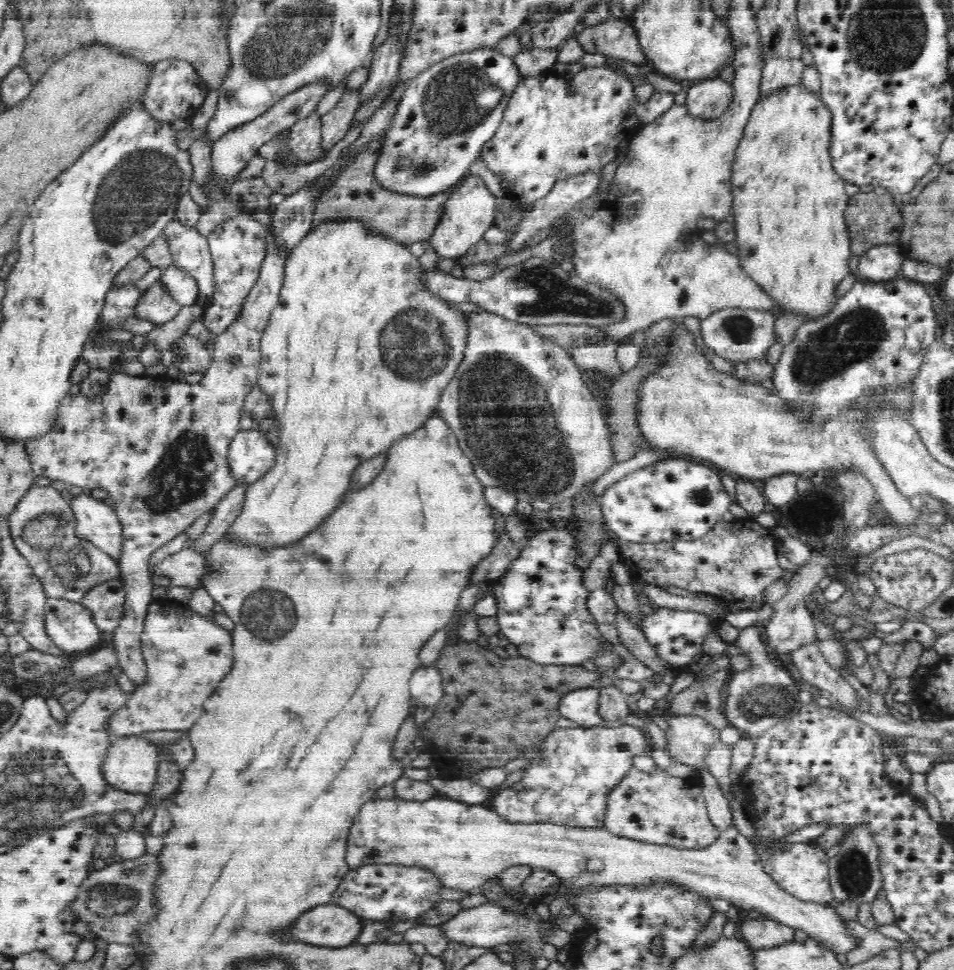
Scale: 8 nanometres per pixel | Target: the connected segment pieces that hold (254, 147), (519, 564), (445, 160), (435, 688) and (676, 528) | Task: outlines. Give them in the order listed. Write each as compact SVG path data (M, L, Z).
M324 86L300 88L300 90L280 100L272 110L260 116L254 122L237 128L235 131L228 132L217 143L214 143L210 155L209 180L202 185L208 205L205 208L200 208L200 216L203 212L210 212L214 204L229 201L229 193L244 178L244 172L246 172L245 170L249 165L250 159L258 155L260 148L266 142L270 142L278 132L282 132L294 126L296 122L306 120L306 118L310 118L310 116L316 114L318 104L322 102L322 98L327 93L326 90Z
M544 522L537 528L535 536L523 540L519 556L508 565L506 574L494 582L493 594L496 597L500 634L518 647L521 657L534 663L548 666L581 667L585 662L592 662L599 677L616 676L623 660L612 648L612 645L598 630L597 620L588 608L588 600L592 592L584 587L584 572L588 567L578 566L578 558L584 556L582 551L582 535L577 524L570 522Z
M489 47L450 56L410 79L397 102L394 117L382 135L373 173L379 188L394 195L424 200L456 188L471 172L470 166L481 157L484 145L492 140L500 128L509 104L508 98L521 78L510 57Z
M436 664L420 667L410 682L412 702L415 706L435 707L444 696L443 676Z
M667 455L663 460L638 469L614 483L600 499L605 529L616 533L618 543L628 546L628 543L656 544L704 540L723 521L722 516L730 508L731 501L723 489L718 472L688 457Z

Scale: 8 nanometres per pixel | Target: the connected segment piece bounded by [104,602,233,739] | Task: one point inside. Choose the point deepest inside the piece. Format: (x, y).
(186, 654)

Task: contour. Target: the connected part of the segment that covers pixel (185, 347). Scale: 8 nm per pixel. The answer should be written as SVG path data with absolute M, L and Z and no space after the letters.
M190 335L181 336L170 350L173 354L172 366L183 372L181 375L204 372L210 364L211 351Z

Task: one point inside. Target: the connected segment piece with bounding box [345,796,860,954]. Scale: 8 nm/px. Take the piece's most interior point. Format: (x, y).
(464, 845)

